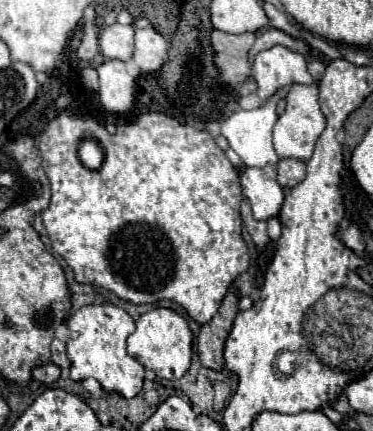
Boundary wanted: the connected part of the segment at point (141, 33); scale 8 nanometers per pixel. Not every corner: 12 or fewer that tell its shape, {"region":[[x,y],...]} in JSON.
{"region":[[152,27],[136,29],[132,61],[144,73],[166,61],[168,43]]}

